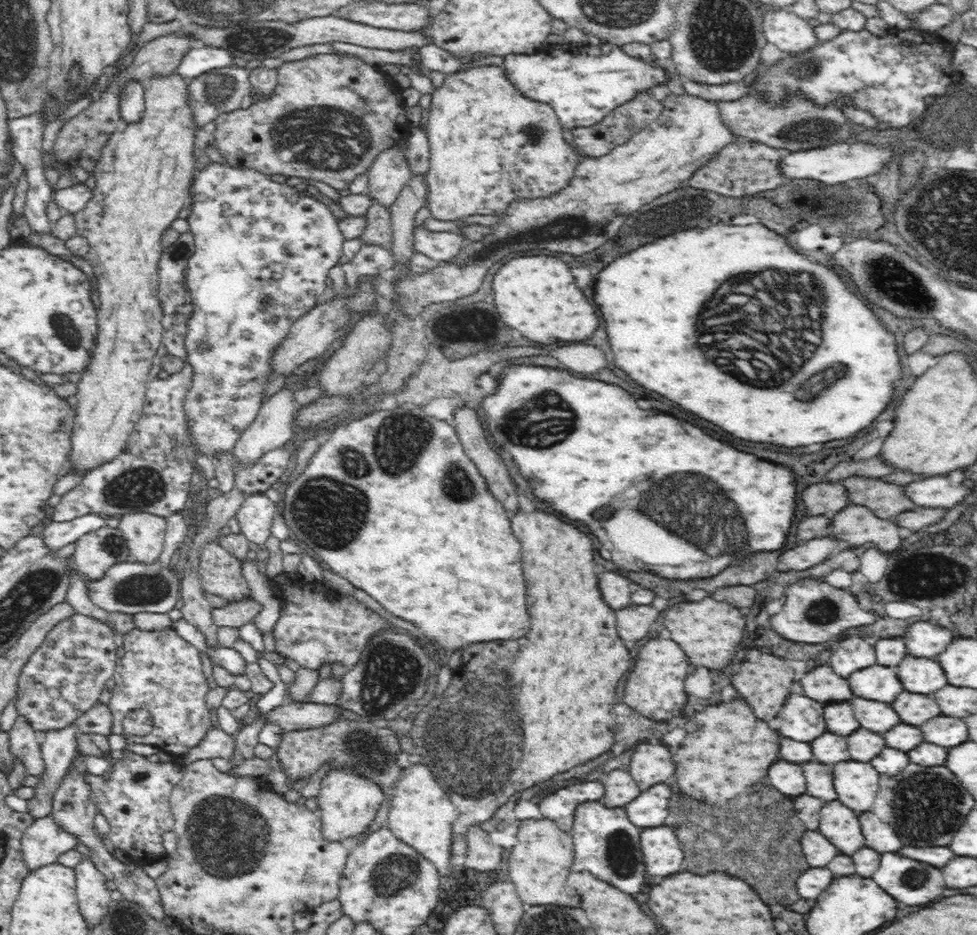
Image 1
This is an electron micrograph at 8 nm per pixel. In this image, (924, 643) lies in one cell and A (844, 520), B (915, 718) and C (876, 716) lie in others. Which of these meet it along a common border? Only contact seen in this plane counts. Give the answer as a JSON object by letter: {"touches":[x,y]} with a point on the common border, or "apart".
{"A":"apart","B":"apart","C":"apart"}

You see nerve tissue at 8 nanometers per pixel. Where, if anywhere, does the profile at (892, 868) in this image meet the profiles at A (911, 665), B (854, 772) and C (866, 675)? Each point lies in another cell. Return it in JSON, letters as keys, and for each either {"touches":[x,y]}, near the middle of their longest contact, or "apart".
{"A":"apart","B":"apart","C":"apart"}

